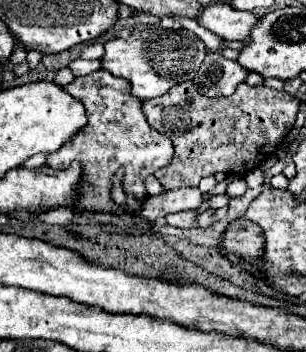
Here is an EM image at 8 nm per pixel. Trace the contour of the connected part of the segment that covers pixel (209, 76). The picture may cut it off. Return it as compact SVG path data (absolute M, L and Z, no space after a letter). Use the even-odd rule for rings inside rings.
M206 54L202 66L194 76L194 88L208 98L232 96L236 86L246 80L244 68L236 60L226 60L220 54Z

